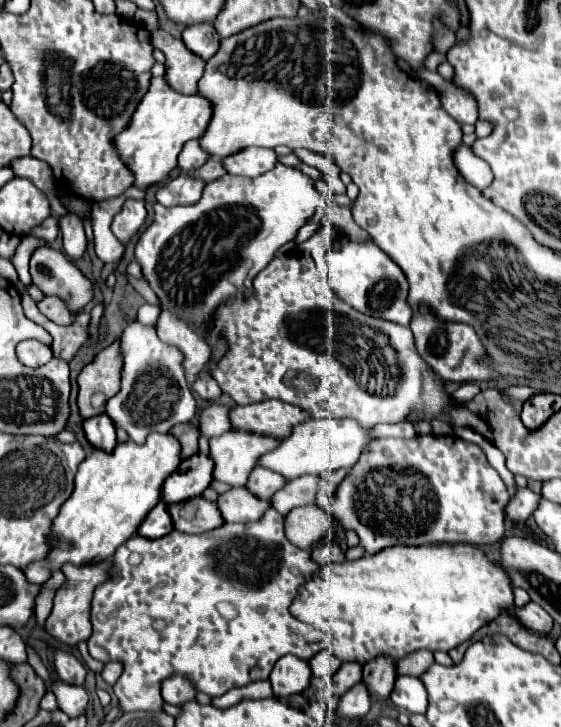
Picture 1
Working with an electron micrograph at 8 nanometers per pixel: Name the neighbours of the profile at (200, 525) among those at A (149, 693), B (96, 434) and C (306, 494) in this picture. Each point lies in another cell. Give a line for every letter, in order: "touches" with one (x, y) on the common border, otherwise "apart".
A: touches (199, 533)
B: apart
C: apart

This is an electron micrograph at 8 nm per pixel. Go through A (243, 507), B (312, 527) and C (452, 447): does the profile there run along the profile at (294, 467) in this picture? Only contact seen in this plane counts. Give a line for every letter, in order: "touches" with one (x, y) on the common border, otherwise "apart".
A: apart
B: apart
C: touches (359, 455)

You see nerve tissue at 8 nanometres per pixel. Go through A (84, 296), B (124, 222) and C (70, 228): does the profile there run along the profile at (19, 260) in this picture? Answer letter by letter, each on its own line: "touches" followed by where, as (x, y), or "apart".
A: touches (29, 261)
B: apart
C: apart

